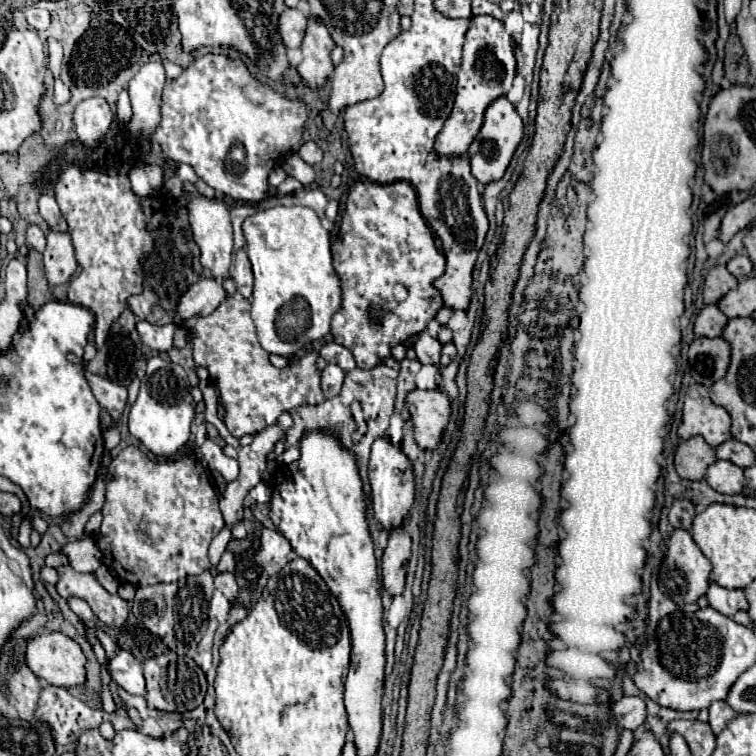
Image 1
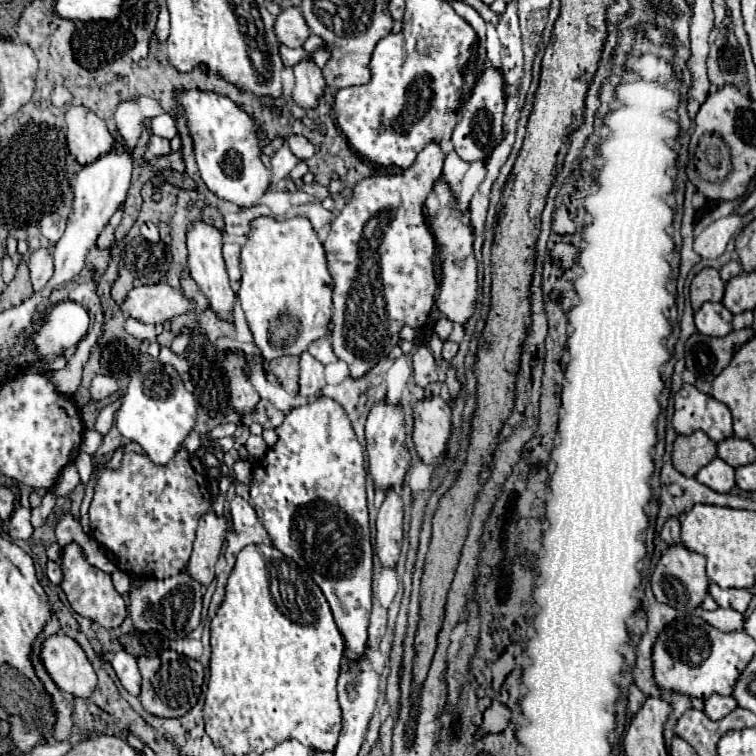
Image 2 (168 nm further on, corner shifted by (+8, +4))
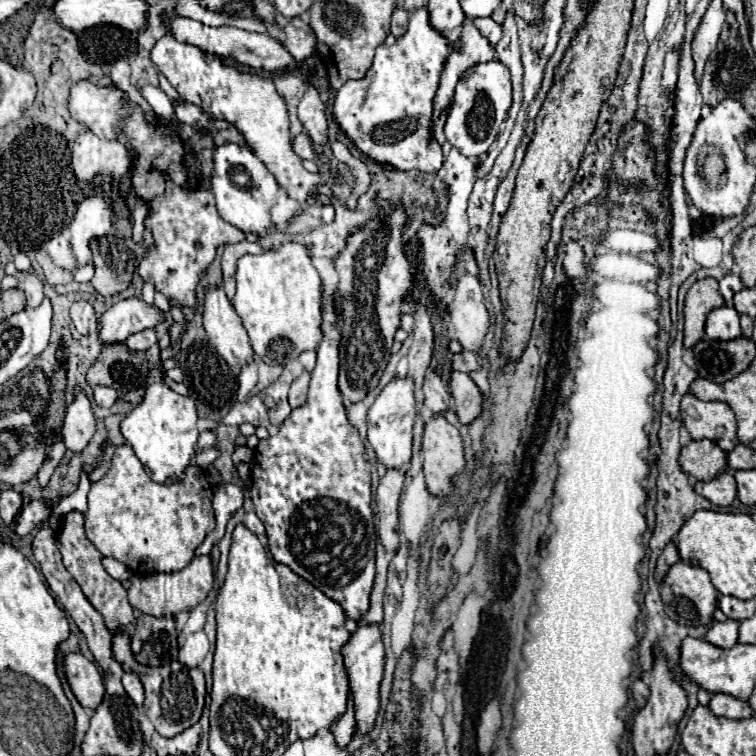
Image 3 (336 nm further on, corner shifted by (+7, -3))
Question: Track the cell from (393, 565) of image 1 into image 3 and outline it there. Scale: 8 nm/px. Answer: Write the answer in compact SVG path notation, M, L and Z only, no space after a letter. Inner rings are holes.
M388 470L376 490L378 504L378 534L386 552L396 554L400 544L398 534L398 498L402 492L404 474L400 470Z

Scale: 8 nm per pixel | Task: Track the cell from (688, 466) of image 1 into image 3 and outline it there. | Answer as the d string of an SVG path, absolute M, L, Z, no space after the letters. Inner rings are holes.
M692 440L680 450L680 468L696 480L712 480L726 470L726 452L712 440Z

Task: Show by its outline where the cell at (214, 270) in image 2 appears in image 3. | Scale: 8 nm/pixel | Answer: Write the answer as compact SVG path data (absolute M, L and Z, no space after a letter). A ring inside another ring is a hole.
M214 286L204 292L202 322L210 342L228 366L244 366L252 358L254 352L248 342L248 334L244 332L242 320L232 308L222 286Z

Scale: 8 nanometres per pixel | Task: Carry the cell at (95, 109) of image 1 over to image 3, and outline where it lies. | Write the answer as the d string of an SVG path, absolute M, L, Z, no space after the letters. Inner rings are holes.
M84 130L72 148L72 168L78 180L122 178L130 168L126 148L116 140L100 140L94 132Z

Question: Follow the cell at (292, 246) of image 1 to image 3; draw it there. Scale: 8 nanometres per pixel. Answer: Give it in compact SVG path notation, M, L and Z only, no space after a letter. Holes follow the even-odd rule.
M284 242L262 254L244 254L236 272L238 290L232 300L234 310L250 336L254 352L270 366L286 366L304 350L316 350L322 332L322 280L312 264L306 244Z

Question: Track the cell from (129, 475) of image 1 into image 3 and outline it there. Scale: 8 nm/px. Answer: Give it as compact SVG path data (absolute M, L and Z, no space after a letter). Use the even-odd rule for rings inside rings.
M130 444L116 448L108 472L92 484L84 518L86 536L102 556L110 556L126 564L126 568L136 576L178 572L186 568L194 558L194 550L216 524L212 488L202 468L188 466L180 482L156 484L132 452Z

